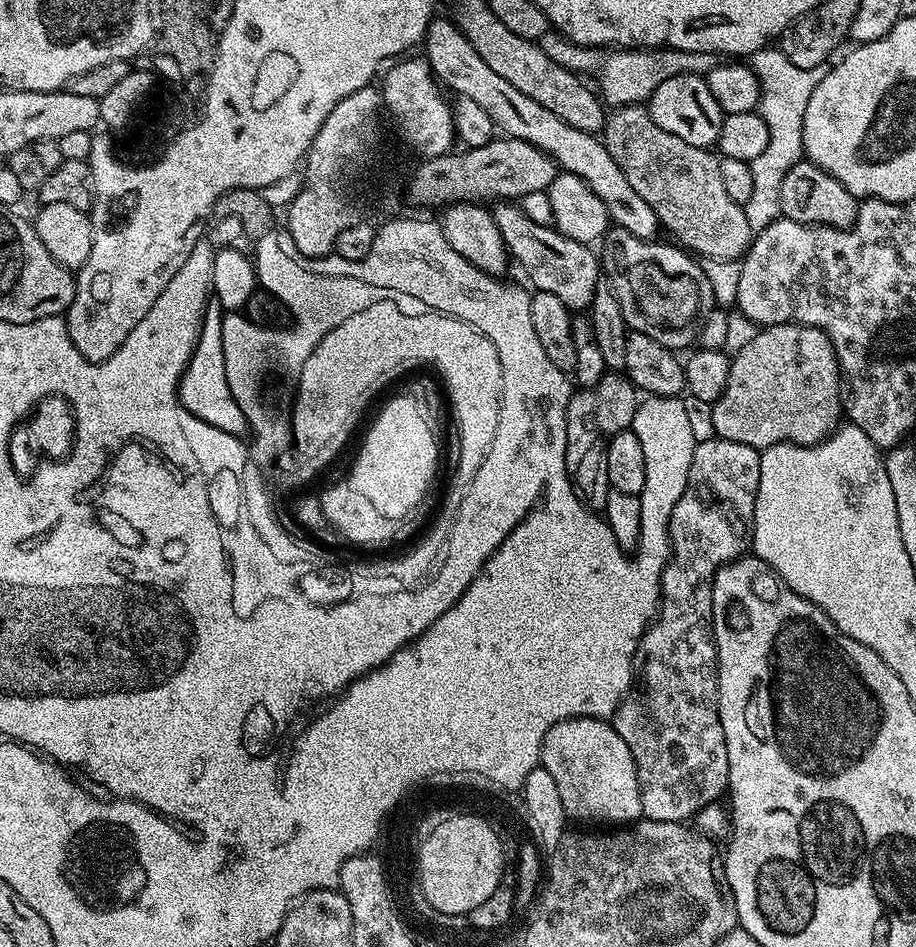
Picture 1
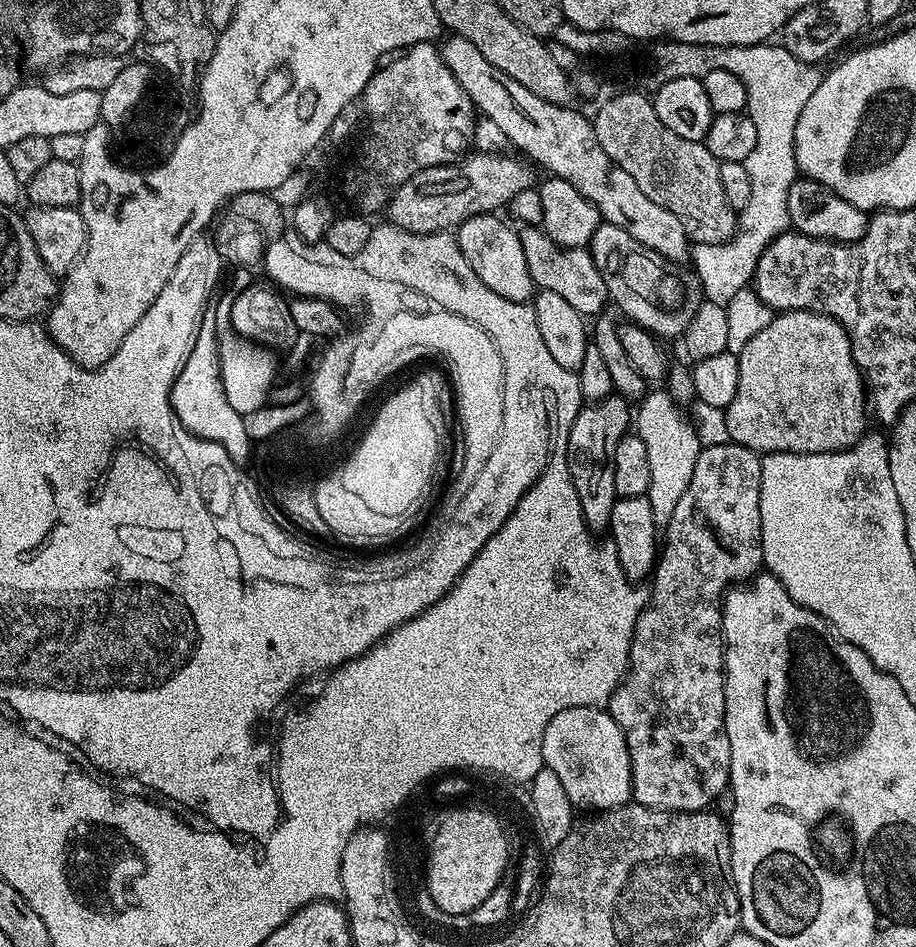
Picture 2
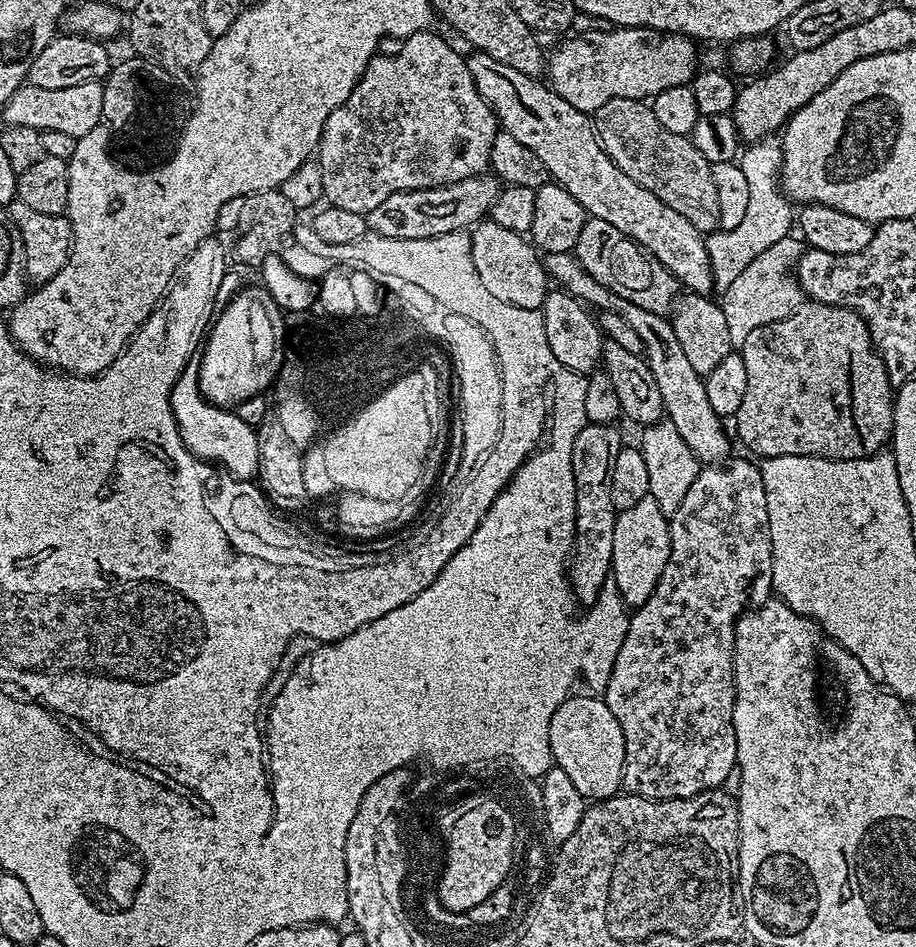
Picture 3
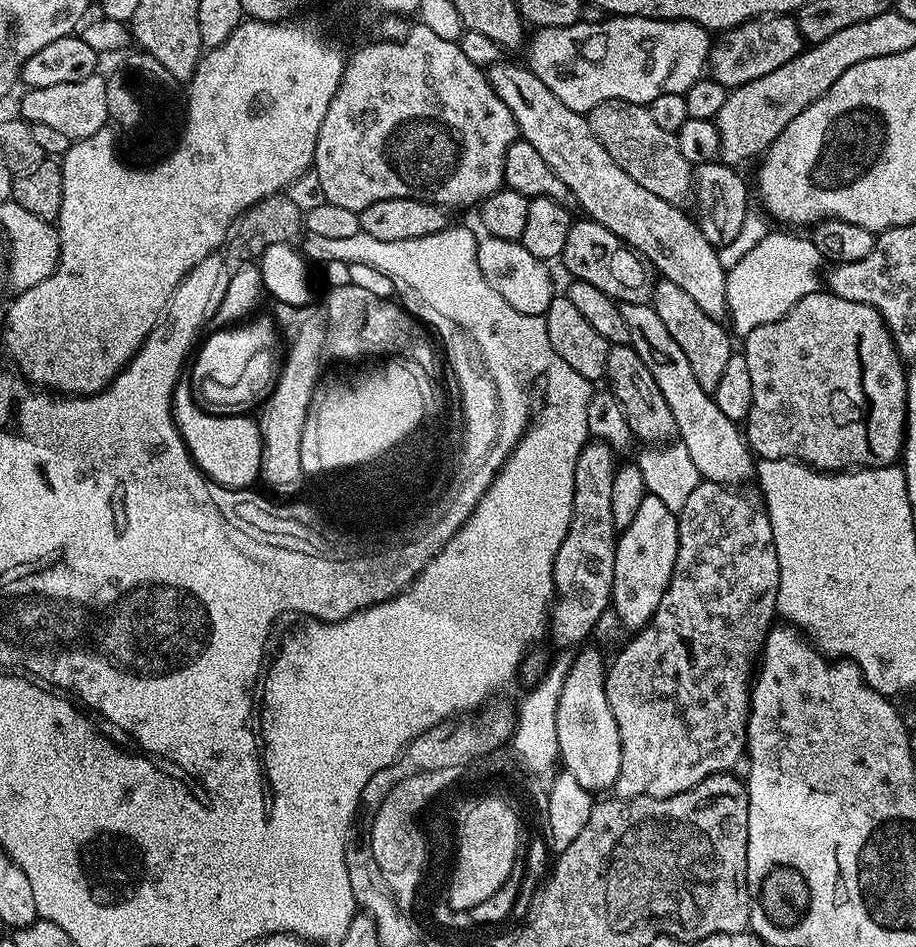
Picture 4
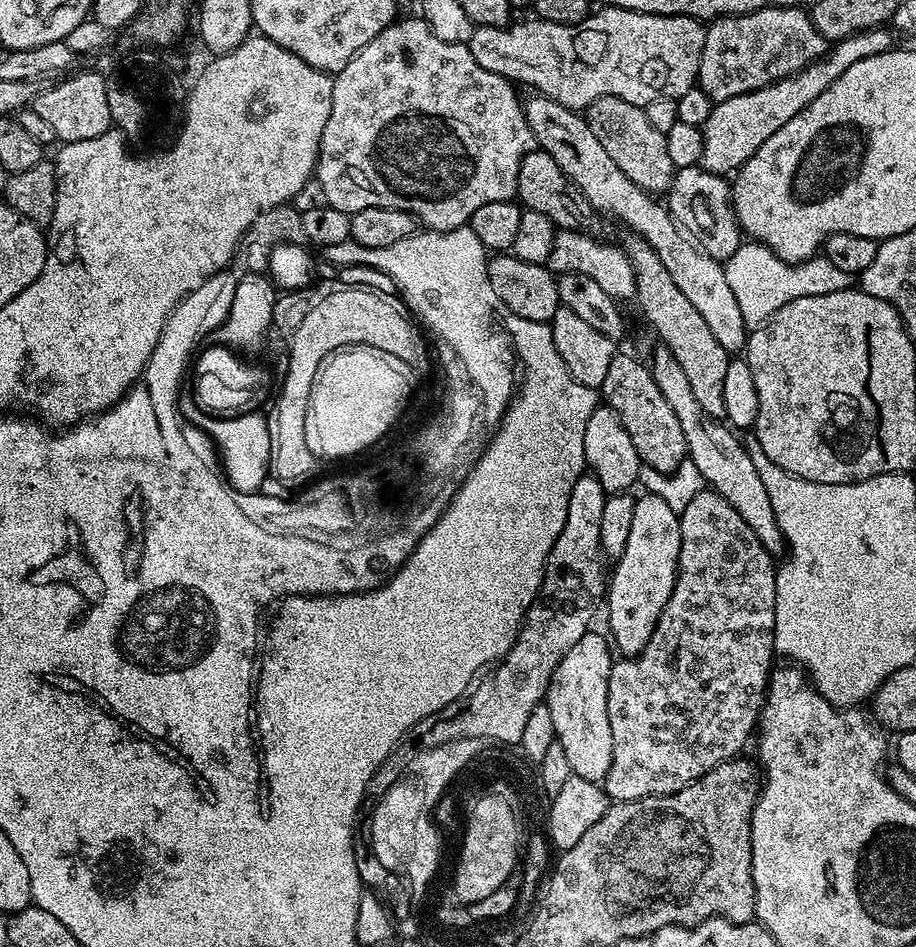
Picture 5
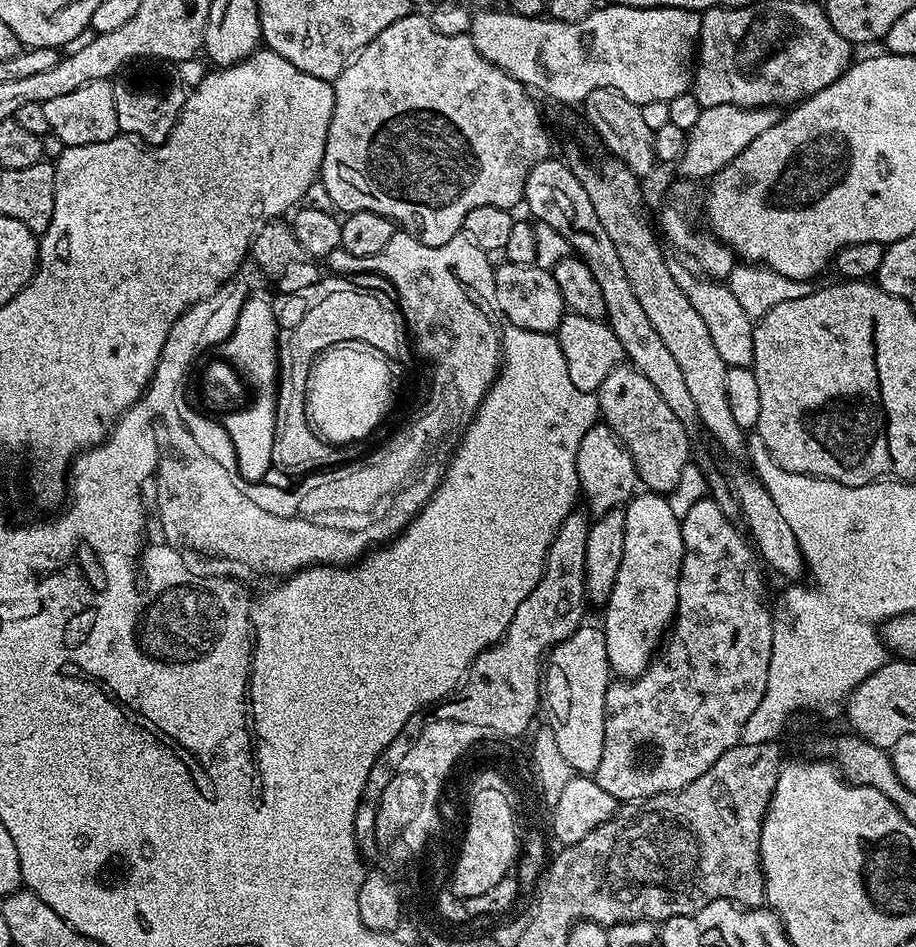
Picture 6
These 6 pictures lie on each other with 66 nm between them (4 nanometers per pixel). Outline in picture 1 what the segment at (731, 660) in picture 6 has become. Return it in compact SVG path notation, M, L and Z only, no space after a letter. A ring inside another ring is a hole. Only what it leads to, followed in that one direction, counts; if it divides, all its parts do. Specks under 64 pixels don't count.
M719 438L704 440L692 449L692 461L688 471L688 485L678 498L678 506L674 506L674 514L670 514L670 542L672 543L672 555L668 558L668 565L664 568L662 582L660 583L660 607L655 620L649 624L648 629L636 647L634 661L634 683L627 696L616 708L610 723L618 730L622 742L630 746L630 754L634 758L634 766L640 783L640 797L642 798L642 813L649 820L658 822L688 822L702 811L707 804L717 803L728 790L728 751L726 750L726 738L722 734L722 722L718 718L718 706L716 705L716 639L712 636L712 579L714 574L723 564L729 564L731 560L738 560L745 555L750 548L752 535L752 515L756 505L756 491L760 481L760 452L750 446L742 446L742 442L730 442Z

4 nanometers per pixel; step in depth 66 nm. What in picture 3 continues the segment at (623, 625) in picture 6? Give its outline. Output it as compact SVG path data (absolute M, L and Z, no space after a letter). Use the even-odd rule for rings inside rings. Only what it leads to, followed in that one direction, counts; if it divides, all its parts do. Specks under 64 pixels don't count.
M652 494L642 498L642 502L634 502L630 510L616 513L610 580L629 609L635 610L644 605L646 598L654 594L654 586L658 586L662 570L666 570L666 562L670 558L668 521L669 517L662 514L656 497Z

